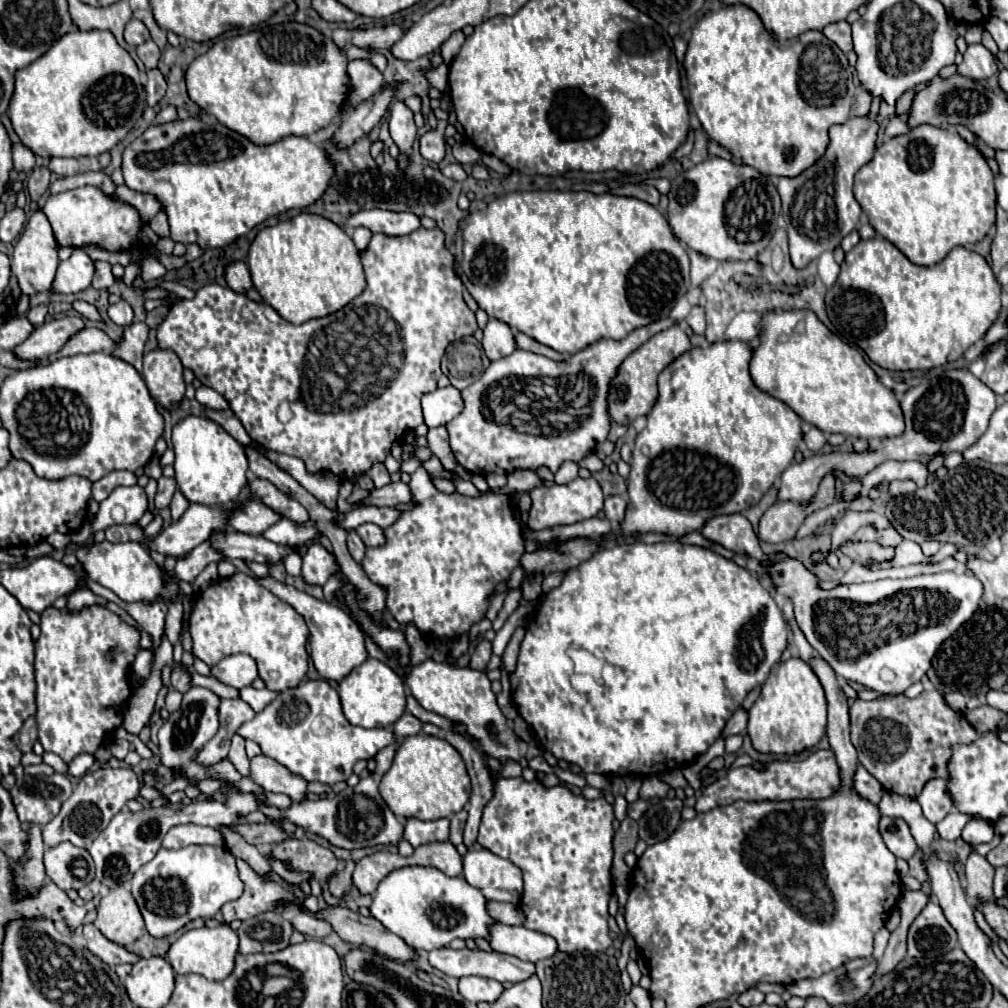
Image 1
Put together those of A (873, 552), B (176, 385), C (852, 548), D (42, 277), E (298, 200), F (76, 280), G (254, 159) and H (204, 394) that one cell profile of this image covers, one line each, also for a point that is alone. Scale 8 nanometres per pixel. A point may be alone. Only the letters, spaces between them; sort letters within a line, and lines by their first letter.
A C
B
D
E G
F
H

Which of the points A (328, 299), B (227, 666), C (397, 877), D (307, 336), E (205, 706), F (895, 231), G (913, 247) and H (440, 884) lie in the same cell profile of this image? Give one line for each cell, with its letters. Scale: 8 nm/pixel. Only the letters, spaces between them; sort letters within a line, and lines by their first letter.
A
B
C H
D
E
F G

